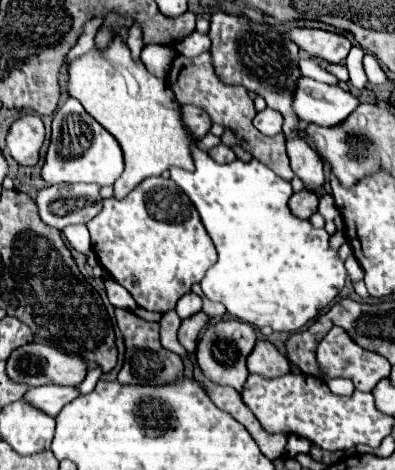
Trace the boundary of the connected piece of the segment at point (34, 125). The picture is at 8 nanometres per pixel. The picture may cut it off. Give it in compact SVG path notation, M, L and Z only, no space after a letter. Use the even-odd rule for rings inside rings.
M28 114L18 118L6 136L6 146L10 156L22 166L34 166L38 162L38 152L44 142L44 124L40 116Z

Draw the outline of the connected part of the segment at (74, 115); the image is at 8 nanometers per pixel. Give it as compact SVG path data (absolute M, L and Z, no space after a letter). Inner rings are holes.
M68 98L66 104L54 112L52 140L46 152L40 178L48 186L76 184L76 182L96 182L100 186L110 186L122 174L122 170L124 170L124 160L120 144L84 110L84 106L78 100Z

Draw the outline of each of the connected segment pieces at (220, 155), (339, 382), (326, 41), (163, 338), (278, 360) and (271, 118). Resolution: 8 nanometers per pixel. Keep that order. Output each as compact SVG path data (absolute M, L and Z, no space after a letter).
M220 144L220 146L212 148L212 150L208 150L208 156L210 156L210 158L214 158L216 162L220 162L220 164L226 164L226 162L236 160L234 152L232 152L228 146L224 146L224 144Z
M334 378L328 382L328 386L338 396L351 396L355 390L353 383L346 378Z
M294 28L290 38L304 50L308 56L316 56L326 60L328 64L342 64L352 48L350 40L342 34L326 32L326 30L310 30L310 28Z
M170 310L170 312L164 312L162 318L160 318L160 342L164 348L176 352L178 356L186 356L186 350L182 348L182 344L178 342L178 328L180 328L180 316Z
M258 340L254 352L248 356L248 370L264 378L278 378L290 372L290 362L268 340Z
M266 108L262 112L256 114L254 118L254 126L264 134L264 136L276 136L282 132L282 116L280 112Z

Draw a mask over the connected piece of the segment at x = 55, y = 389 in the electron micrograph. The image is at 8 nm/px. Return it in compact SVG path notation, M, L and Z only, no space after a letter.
M38 386L24 394L30 404L44 410L48 416L58 416L58 412L78 396L80 390L76 386Z

